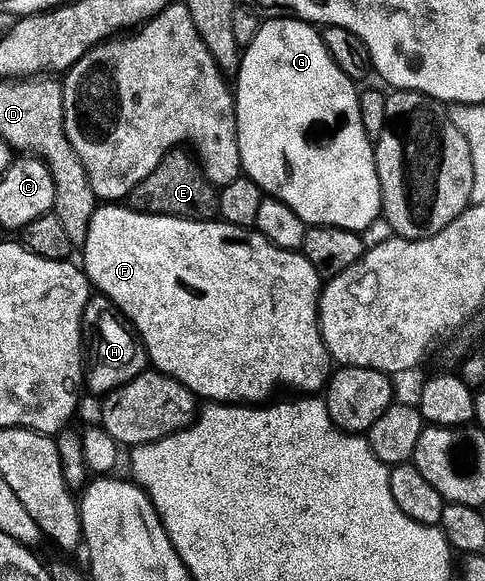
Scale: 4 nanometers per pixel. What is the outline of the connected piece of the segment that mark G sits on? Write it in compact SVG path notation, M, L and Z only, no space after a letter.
M274 16L274 18L269 22L269 20L263 21L260 32L256 32L256 40L252 40L252 44L245 47L244 53L242 55L242 65L238 68L238 73L236 75L236 81L238 81L238 86L236 82L236 109L238 111L238 143L240 144L240 160L242 161L242 169L244 171L245 177L251 178L251 180L262 189L263 195L269 196L271 198L276 198L282 201L292 208L293 212L296 212L297 216L300 216L301 220L306 222L307 227L312 226L335 226L336 228L344 228L345 230L352 230L355 232L361 232L368 228L368 224L372 224L377 218L383 217L382 213L382 189L380 188L380 176L378 175L378 165L374 159L374 152L376 149L375 143L370 140L369 136L365 132L364 120L361 119L361 100L359 98L360 90L359 87L354 83L351 78L344 76L344 72L340 72L340 68L336 64L336 60L332 60L332 56L328 52L328 48L324 44L321 33L311 23L303 22L300 18L295 18L293 16Z

